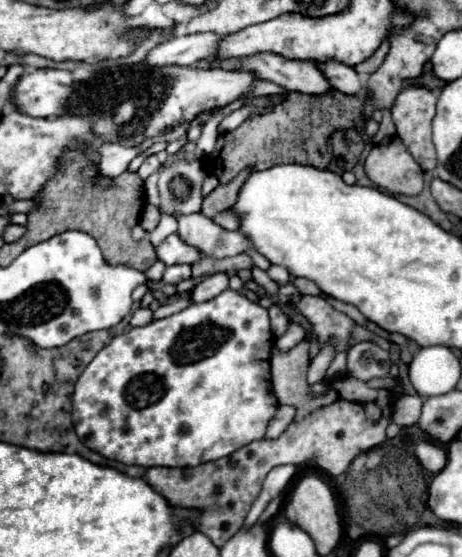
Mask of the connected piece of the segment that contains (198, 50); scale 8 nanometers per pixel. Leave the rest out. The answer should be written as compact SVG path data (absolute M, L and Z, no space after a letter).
M205 32L205 34L191 34L191 36L177 36L157 48L153 48L147 56L149 66L193 66L199 60L213 56L219 50L219 42L223 36Z

